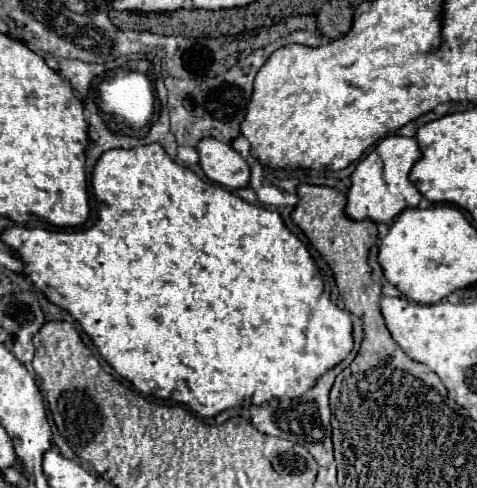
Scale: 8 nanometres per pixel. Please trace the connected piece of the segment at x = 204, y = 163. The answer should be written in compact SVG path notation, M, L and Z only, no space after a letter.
M203 138L197 146L199 166L205 176L227 188L243 188L249 184L247 162L231 148L231 144L217 138Z

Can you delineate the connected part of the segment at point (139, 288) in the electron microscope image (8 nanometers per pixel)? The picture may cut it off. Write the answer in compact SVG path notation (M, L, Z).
M147 144L135 148L115 148L101 154L91 172L93 196L97 202L97 222L87 230L45 230L45 228L21 228L11 226L3 230L1 240L13 250L13 254L23 262L23 272L31 278L33 286L55 306L65 308L83 328L83 332L93 340L105 362L123 378L127 378L139 392L171 400L187 406L201 418L217 416L219 412L233 406L263 404L271 398L299 398L305 394L317 378L321 378L329 368L339 364L353 348L351 336L351 314L337 308L327 296L323 296L323 282L319 268L305 244L291 234L277 212L253 206L231 190L217 184L203 182L193 170L173 162L161 144Z

